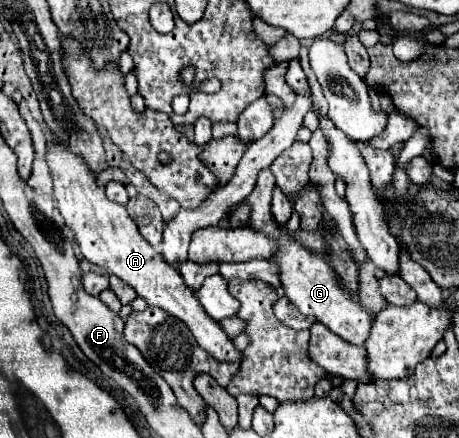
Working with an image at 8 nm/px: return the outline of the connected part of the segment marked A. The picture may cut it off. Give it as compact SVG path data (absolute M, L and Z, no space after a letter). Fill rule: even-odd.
M53 138L47 144L45 156L47 156L47 166L51 172L53 184L55 184L53 198L57 202L57 208L59 208L65 224L75 234L75 240L81 246L81 254L91 264L97 264L97 266L109 270L111 274L115 274L117 278L127 282L131 288L135 288L135 292L141 298L145 298L145 302L149 306L157 306L157 308L169 312L171 316L179 318L181 322L185 322L189 326L189 330L193 332L197 344L201 348L205 348L211 356L215 356L217 360L225 360L225 362L239 362L241 352L227 338L227 334L223 332L219 322L211 320L207 316L207 312L203 312L199 300L185 286L179 272L171 264L165 264L165 260L161 260L159 252L147 240L143 240L137 224L127 214L127 210L121 204L111 202L105 196L105 188L97 184L97 178L93 176L91 168L85 164L85 160L81 160L81 156L77 156L73 152L69 152L69 146L57 138Z

